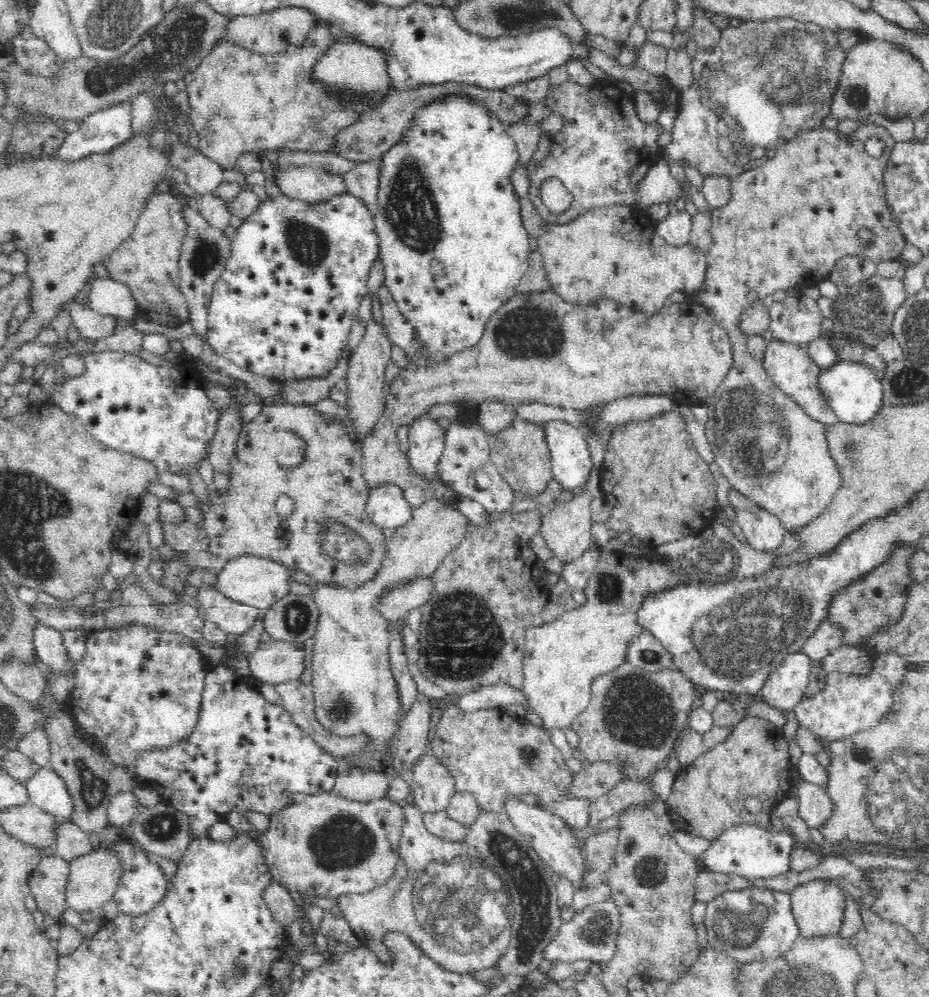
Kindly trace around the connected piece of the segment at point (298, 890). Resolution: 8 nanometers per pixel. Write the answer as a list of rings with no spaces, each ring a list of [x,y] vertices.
[[[332,791],[325,793],[314,793],[313,795],[303,796],[297,802],[290,804],[287,808],[277,811],[270,816],[271,825],[268,831],[262,835],[262,843],[268,849],[271,863],[278,869],[281,881],[280,884],[291,890],[297,896],[328,896],[330,898],[338,898],[341,895],[361,894],[374,890],[376,887],[382,885],[386,880],[390,879],[395,874],[395,868],[399,863],[398,842],[401,840],[404,818],[403,818],[403,803],[389,800],[389,797],[368,801],[366,803],[356,802]]]

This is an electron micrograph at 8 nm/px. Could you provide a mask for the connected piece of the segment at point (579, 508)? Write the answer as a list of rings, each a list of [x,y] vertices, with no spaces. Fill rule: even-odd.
[[[588,446],[590,450],[590,460],[592,460],[592,474],[588,480],[587,491],[581,495],[574,495],[572,500],[558,503],[555,508],[541,516],[539,532],[544,538],[548,548],[552,550],[553,556],[559,558],[562,562],[572,562],[578,558],[591,544],[591,502],[595,497],[603,498],[601,489],[601,474],[603,472],[605,451],[600,446]]]

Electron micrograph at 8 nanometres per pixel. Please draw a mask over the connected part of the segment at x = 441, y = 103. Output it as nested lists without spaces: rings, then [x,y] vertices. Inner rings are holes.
[[[446,94],[444,98],[438,98],[438,100],[432,100],[432,102],[428,102],[426,106],[422,106],[422,108],[418,108],[415,110],[412,116],[412,120],[410,120],[410,126],[406,126],[405,132],[403,133],[403,138],[396,142],[390,150],[386,150],[380,158],[378,158],[379,166],[378,166],[378,194],[376,200],[376,211],[372,213],[374,217],[374,224],[376,225],[376,230],[379,238],[379,258],[382,258],[383,269],[385,274],[385,285],[388,287],[388,290],[392,293],[396,304],[398,305],[399,311],[402,313],[402,316],[412,325],[414,329],[416,329],[416,333],[418,333],[418,337],[420,337],[420,341],[424,341],[424,345],[428,347],[428,351],[430,351],[430,360],[426,364],[436,364],[440,361],[444,361],[448,359],[451,355],[454,355],[455,352],[460,352],[463,349],[475,346],[480,338],[484,334],[484,330],[486,327],[486,322],[488,319],[504,302],[508,299],[511,299],[512,296],[515,295],[520,289],[523,288],[526,283],[526,276],[529,273],[528,269],[528,254],[532,251],[530,249],[530,245],[528,245],[528,238],[530,236],[529,232],[525,229],[523,225],[522,215],[521,215],[521,204],[520,199],[514,193],[512,189],[512,182],[510,181],[510,176],[512,176],[512,172],[518,166],[519,161],[519,152],[516,146],[516,143],[513,141],[512,137],[508,135],[508,126],[503,124],[501,120],[498,120],[498,117],[483,104],[480,104],[472,98],[471,96],[466,96],[465,94]]]

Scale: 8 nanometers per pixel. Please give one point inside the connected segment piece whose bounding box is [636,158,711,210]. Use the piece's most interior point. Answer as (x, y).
(658, 186)

